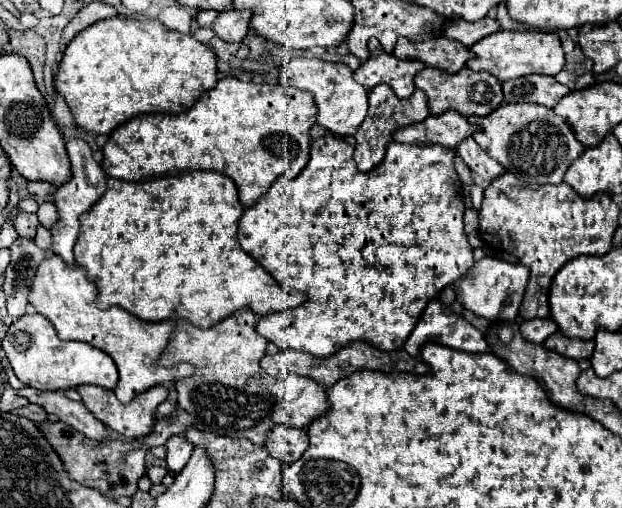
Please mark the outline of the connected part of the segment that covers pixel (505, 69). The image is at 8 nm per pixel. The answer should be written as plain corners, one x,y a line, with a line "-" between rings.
499,31
483,41
477,41
471,45
471,51
475,53
475,59
467,61
467,67
473,71
489,71
499,81
539,73
539,75
551,75
555,77
565,67
565,55
561,49
561,41
557,33
545,33
545,31

